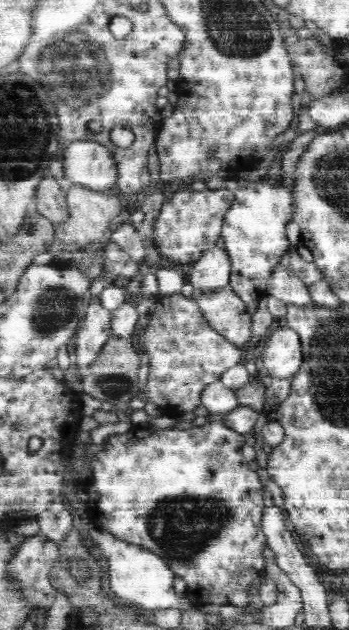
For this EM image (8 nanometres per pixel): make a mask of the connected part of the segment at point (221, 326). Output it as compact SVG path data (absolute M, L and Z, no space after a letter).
M229 287L194 295L209 325L226 340L244 348L252 337L252 315L246 312L247 304Z

